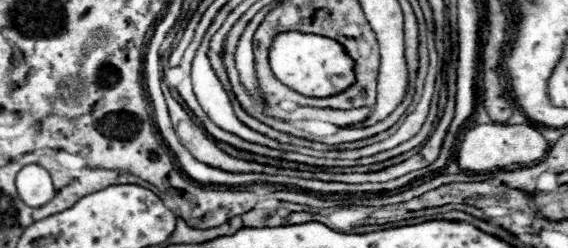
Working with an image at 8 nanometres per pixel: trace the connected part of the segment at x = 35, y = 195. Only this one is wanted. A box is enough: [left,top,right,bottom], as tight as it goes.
[16,164,54,206]

